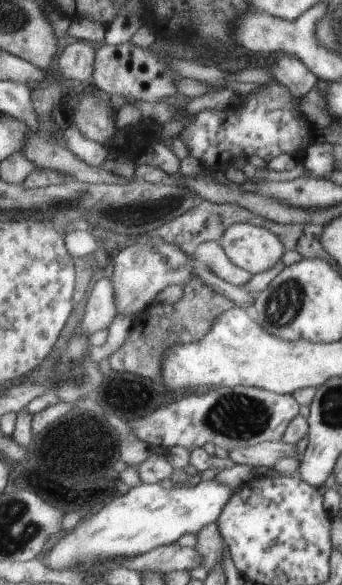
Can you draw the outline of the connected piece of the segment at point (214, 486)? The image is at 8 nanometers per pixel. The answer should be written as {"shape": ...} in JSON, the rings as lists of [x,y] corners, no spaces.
{"shape":[[[196,478],[193,483],[184,485],[157,483],[135,486],[68,530],[65,538],[42,558],[49,569],[68,569],[73,565],[102,563],[105,559],[133,557],[175,543],[184,534],[197,534],[207,525],[216,523],[233,492],[226,481],[219,483],[214,479]]]}

